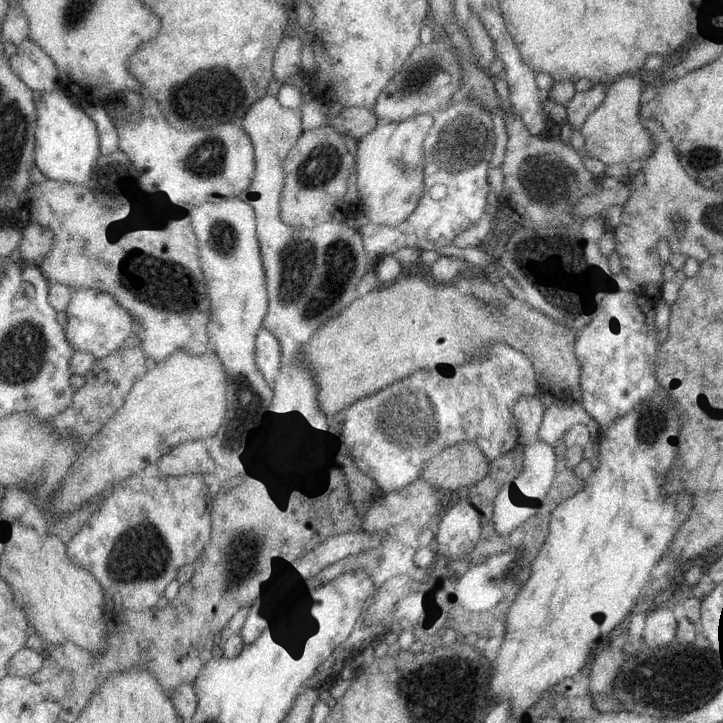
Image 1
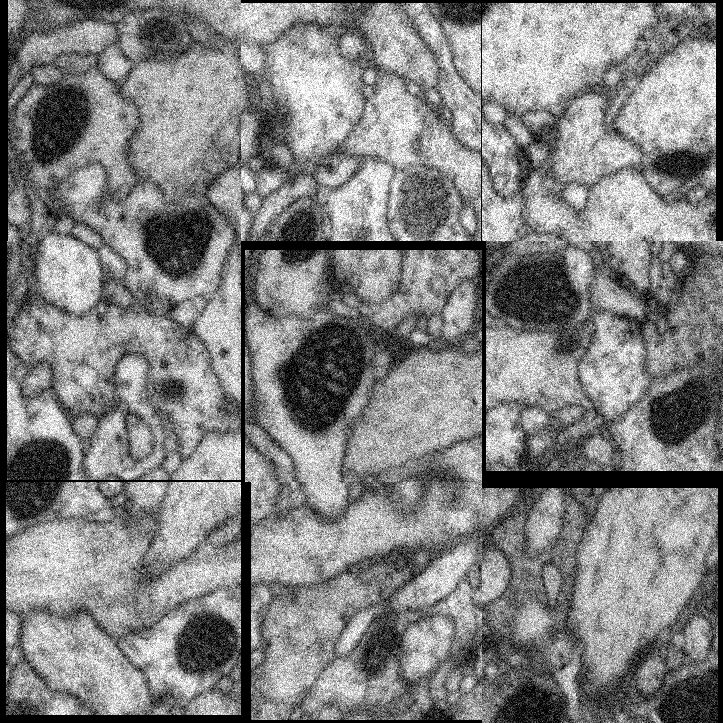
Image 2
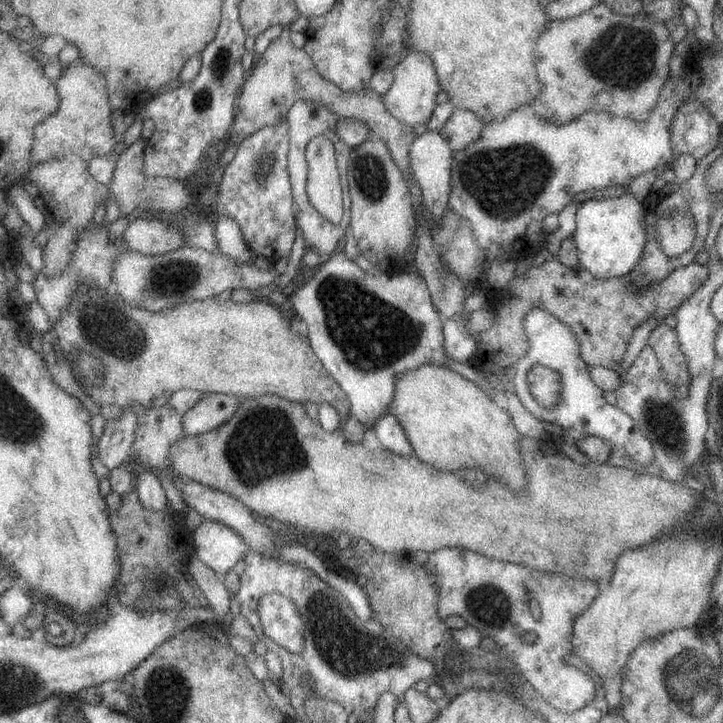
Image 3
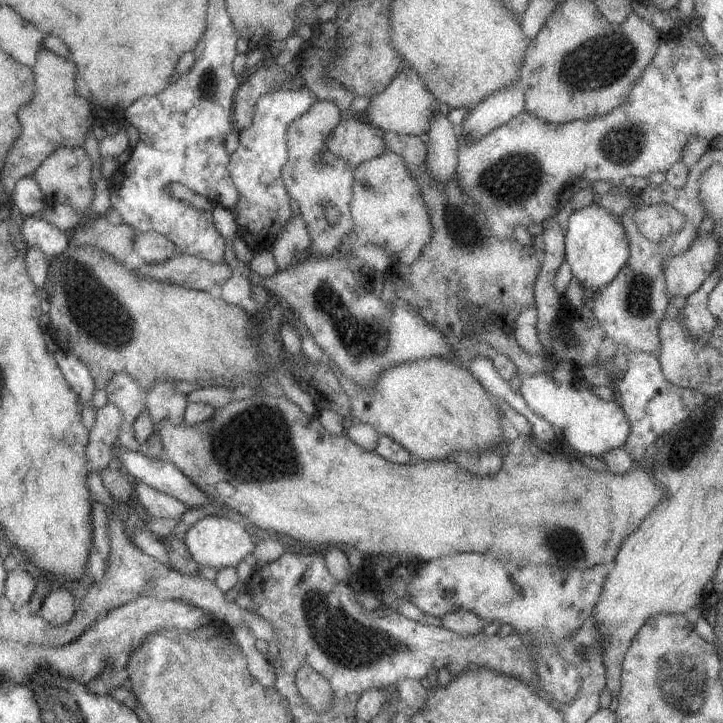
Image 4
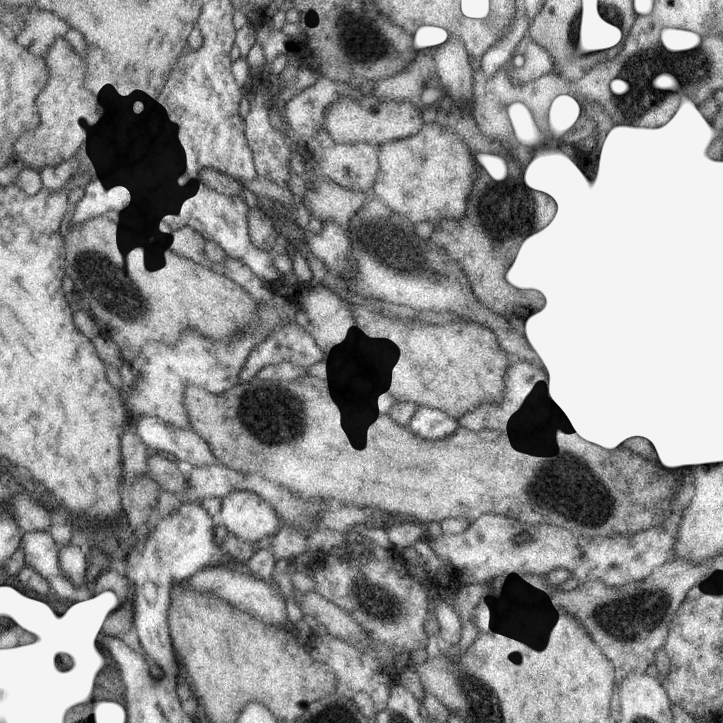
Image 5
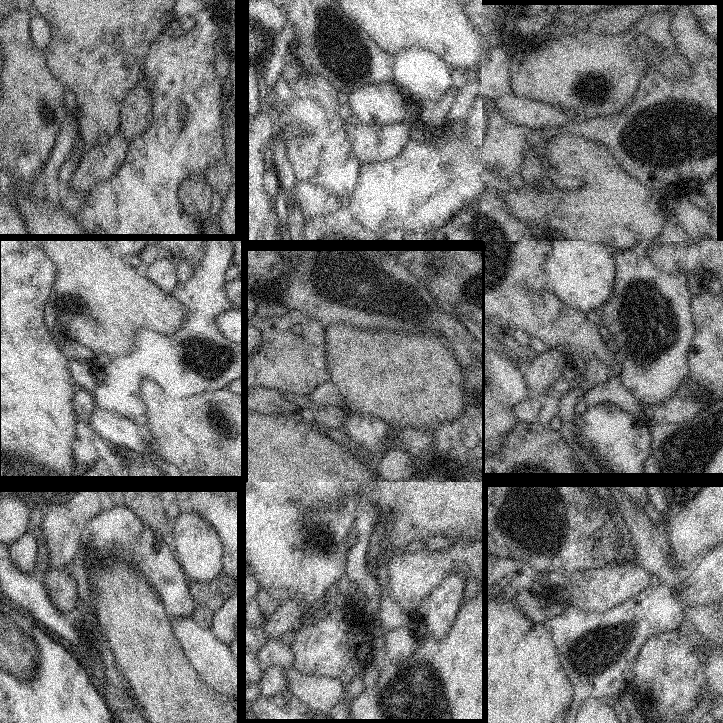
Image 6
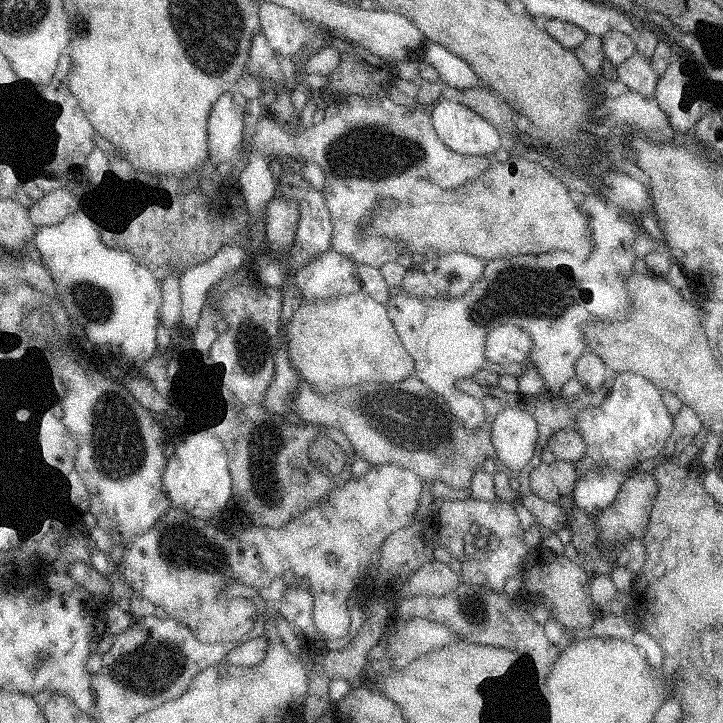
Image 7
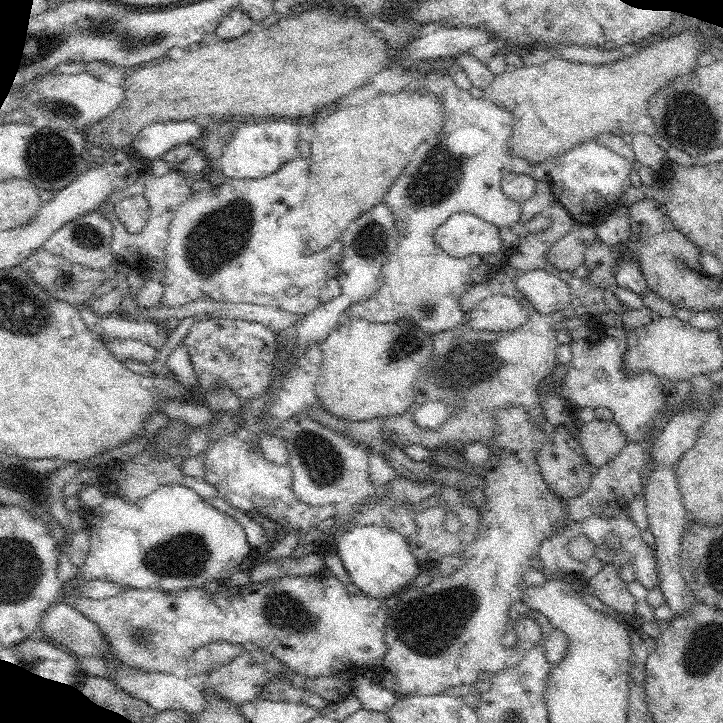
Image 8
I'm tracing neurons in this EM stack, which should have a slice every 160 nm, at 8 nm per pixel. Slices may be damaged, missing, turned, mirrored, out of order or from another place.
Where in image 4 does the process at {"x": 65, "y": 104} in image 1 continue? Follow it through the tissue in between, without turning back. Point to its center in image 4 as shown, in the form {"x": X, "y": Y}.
{"x": 596, "y": 247}

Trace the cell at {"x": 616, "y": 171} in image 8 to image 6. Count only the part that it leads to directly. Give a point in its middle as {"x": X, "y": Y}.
{"x": 188, "y": 107}

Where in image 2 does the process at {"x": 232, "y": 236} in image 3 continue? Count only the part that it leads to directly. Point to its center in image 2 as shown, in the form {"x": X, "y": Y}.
{"x": 460, "y": 315}

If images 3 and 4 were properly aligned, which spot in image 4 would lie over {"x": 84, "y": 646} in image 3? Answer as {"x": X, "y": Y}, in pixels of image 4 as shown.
{"x": 79, "y": 645}

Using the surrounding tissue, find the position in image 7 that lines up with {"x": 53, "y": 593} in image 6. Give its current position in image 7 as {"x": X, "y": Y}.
{"x": 577, "y": 20}

